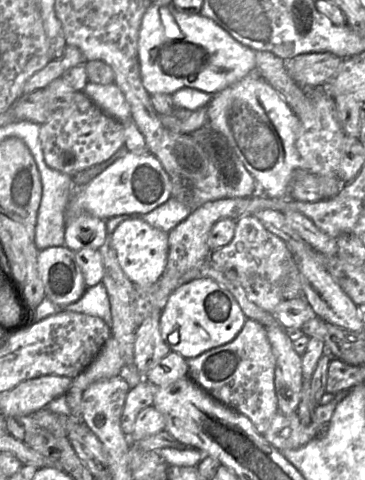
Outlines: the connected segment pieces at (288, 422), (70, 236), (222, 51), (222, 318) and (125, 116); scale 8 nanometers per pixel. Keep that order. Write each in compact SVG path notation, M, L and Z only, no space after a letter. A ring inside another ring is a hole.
M335 397L325 405L317 405L308 425L301 422L297 412L283 414L277 411L269 428L263 435L279 451L298 449L315 438L323 423L331 420L336 406L337 400L335 400Z
M82 213L70 217L64 226L65 246L76 252L80 249L98 250L107 236L105 220Z
M152 3L143 15L138 38L138 58L141 81L150 94L173 94L184 87L195 88L214 95L256 72L255 50L235 40L213 20L199 14L187 14L176 9L172 3Z
M200 278L183 284L169 296L160 315L159 330L172 352L191 359L231 342L246 320L242 309L226 288L210 278Z
M88 81L83 92L101 110L116 120L120 122L132 120L130 105L114 82L102 85Z

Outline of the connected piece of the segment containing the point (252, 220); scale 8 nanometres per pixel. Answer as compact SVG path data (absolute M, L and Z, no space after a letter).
M254 214L236 220L232 240L221 248L212 250L210 262L217 269L235 271L247 298L266 312L273 313L283 301L282 285L291 267L296 265L286 243L268 231Z

